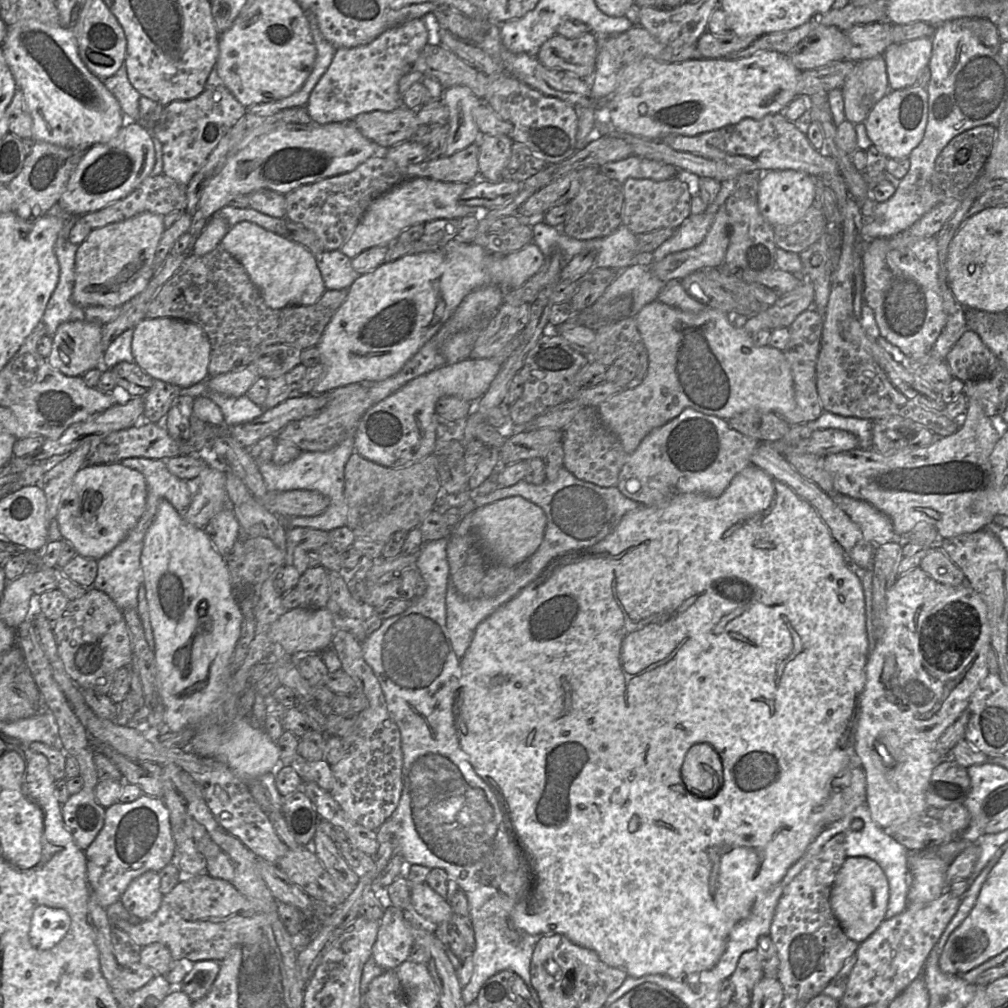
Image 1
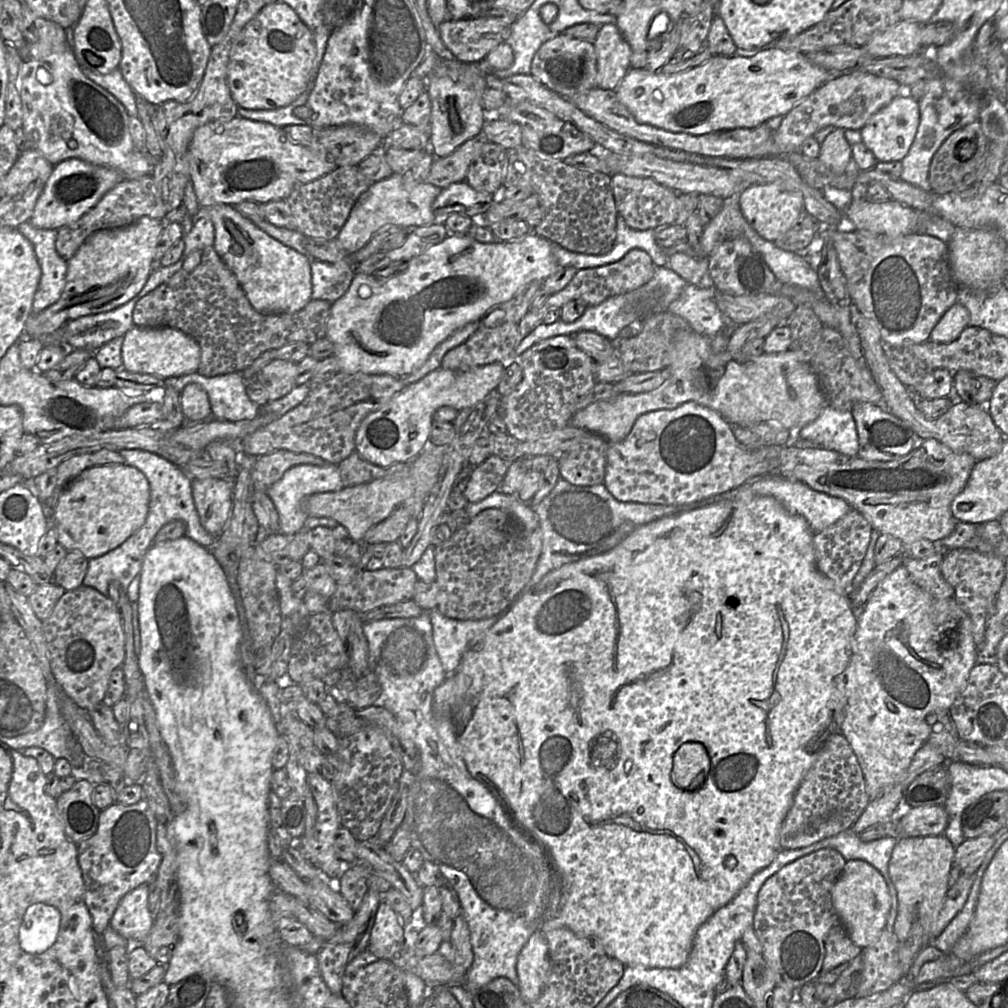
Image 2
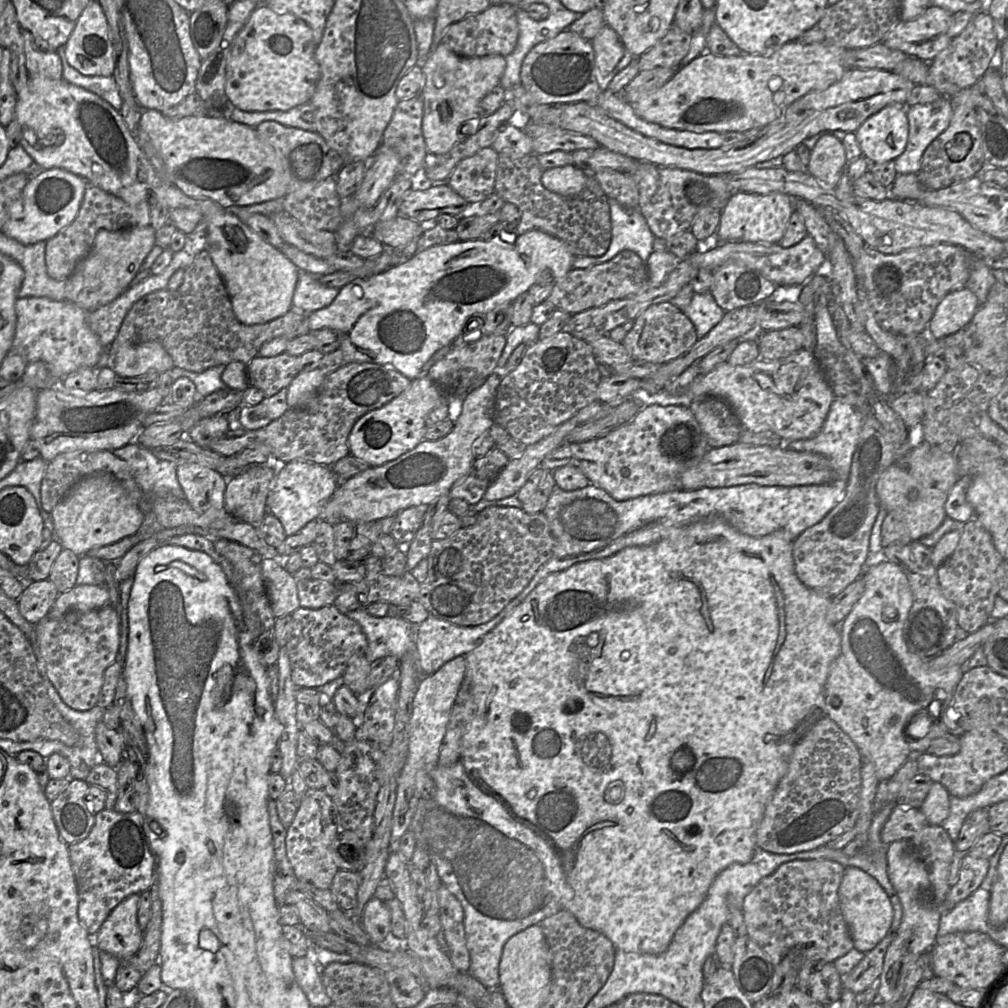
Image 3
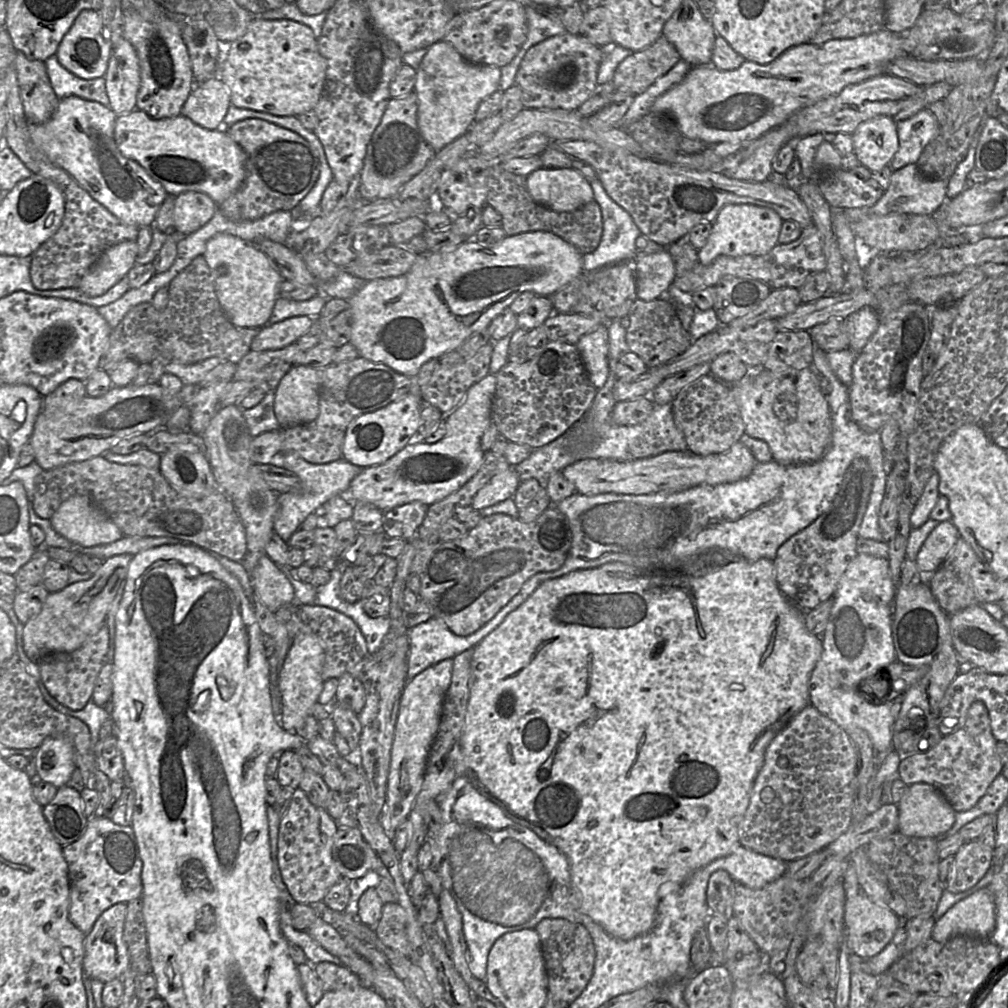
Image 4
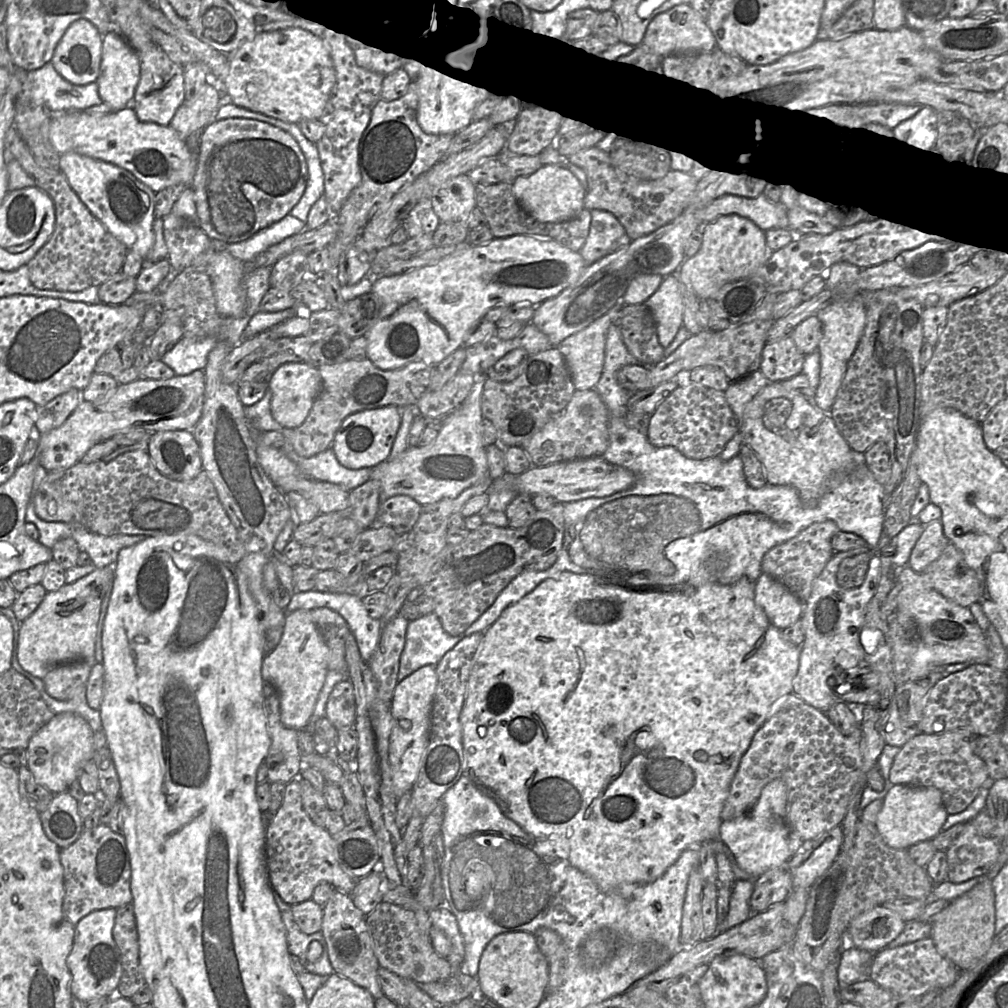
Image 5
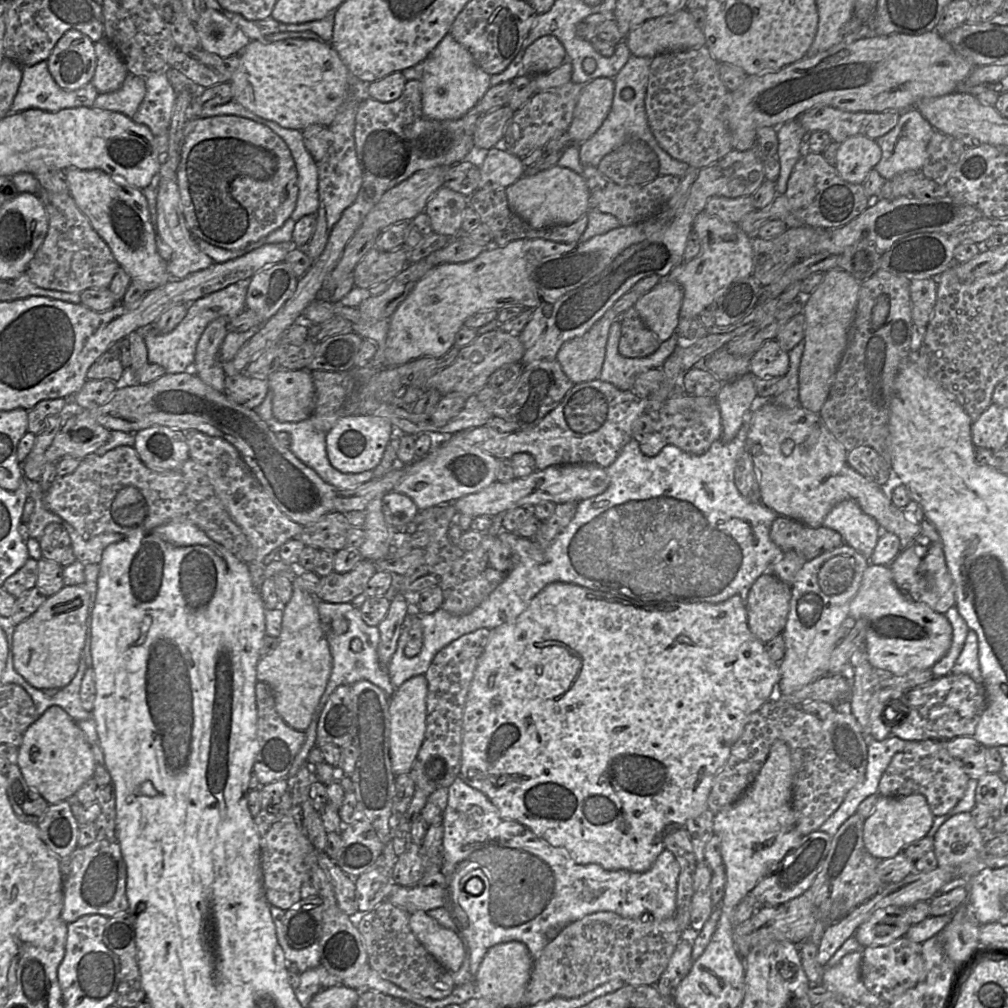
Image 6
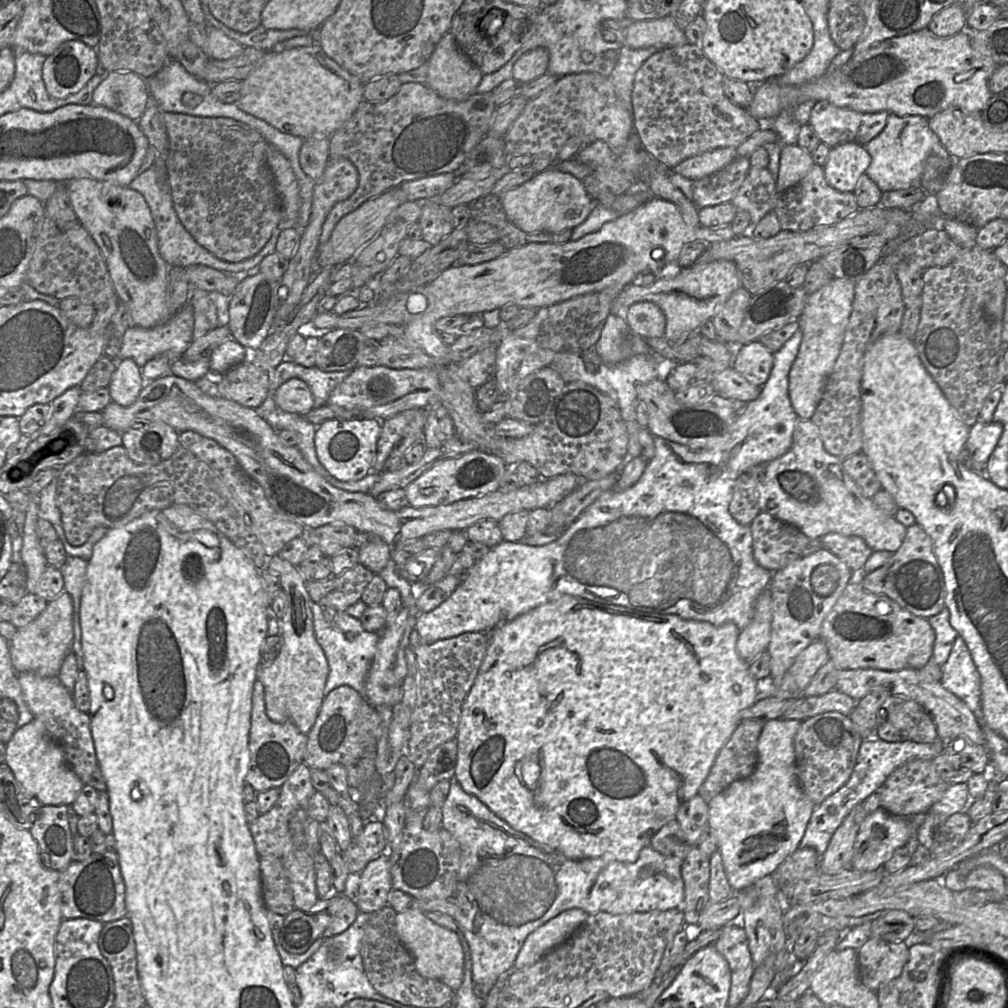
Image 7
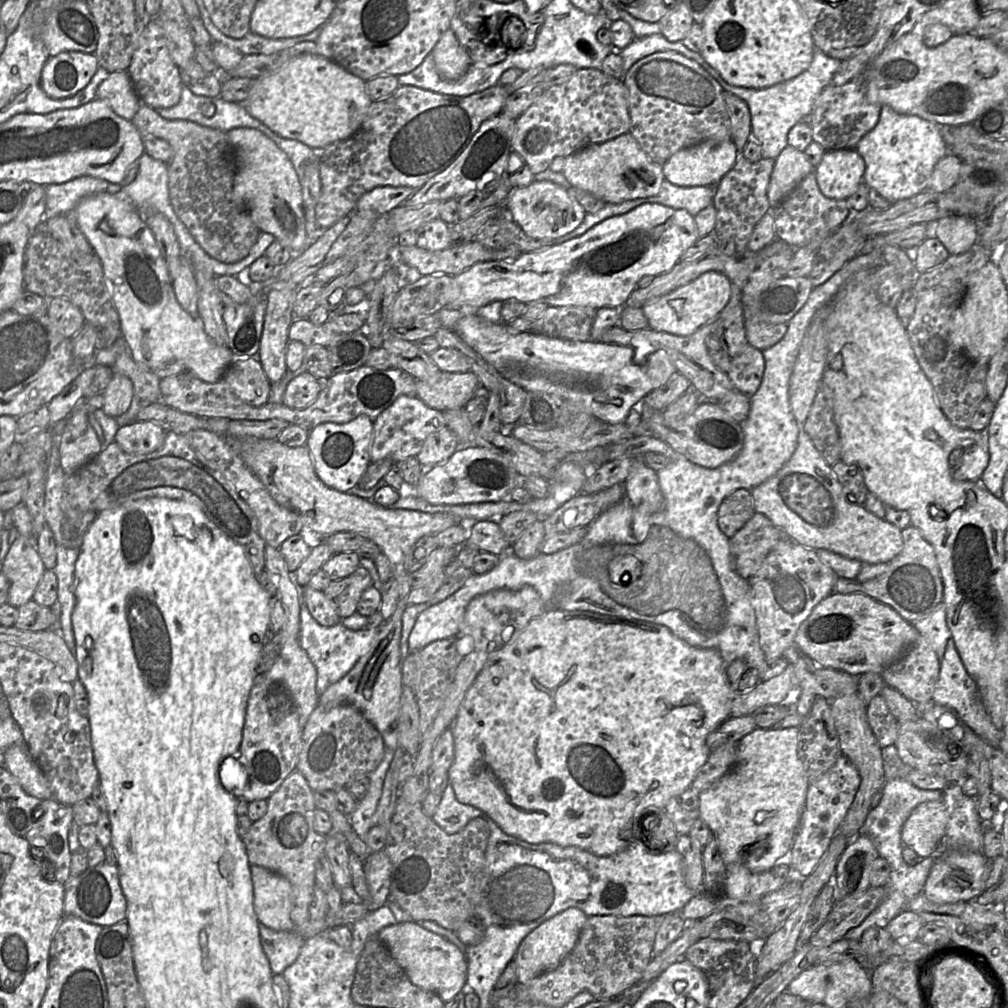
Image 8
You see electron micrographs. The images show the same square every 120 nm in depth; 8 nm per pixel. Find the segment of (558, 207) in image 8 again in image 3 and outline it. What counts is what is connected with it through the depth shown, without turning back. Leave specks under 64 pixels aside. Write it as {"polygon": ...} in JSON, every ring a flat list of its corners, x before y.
{"polygon":[[566,165,544,170,541,182,551,192,563,197,574,197,586,186,588,174,583,170]]}

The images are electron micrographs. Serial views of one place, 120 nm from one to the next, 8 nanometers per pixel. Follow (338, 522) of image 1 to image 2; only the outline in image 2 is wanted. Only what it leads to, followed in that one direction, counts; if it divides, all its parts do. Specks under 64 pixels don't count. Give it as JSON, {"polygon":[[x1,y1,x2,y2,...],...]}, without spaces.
{"polygon":[[298,464,289,468,283,476,267,490,267,494,279,514,279,529,277,532,292,537,302,529,313,529,317,526,326,526,334,529,339,524,336,520,327,517,309,516,303,508,303,500,312,494,336,492,343,489,343,487,339,468,336,464,326,466]]}

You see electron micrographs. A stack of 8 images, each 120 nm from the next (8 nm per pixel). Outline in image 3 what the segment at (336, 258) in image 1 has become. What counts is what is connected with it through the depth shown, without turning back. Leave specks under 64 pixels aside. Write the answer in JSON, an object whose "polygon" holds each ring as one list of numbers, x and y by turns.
{"polygon":[[299,269,292,307,300,308,307,313,323,309,334,301,339,290,322,285,314,274]]}

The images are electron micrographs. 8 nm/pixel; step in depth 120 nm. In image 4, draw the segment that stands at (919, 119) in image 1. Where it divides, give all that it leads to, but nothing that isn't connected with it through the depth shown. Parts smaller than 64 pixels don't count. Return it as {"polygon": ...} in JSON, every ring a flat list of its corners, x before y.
{"polygon":[[878,116,860,124,851,134,853,154,871,172,889,165,898,150,897,123,893,117]]}

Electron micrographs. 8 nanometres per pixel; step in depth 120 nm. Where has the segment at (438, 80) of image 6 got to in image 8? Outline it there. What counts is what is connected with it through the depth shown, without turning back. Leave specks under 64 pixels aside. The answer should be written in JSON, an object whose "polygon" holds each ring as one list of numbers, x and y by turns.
{"polygon":[[450,28,442,34,431,54,437,72,447,80,459,79,473,63]]}

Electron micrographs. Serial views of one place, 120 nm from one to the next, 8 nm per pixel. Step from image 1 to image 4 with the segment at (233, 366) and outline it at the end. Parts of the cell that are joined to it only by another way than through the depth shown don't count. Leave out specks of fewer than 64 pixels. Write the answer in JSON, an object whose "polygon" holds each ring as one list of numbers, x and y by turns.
{"polygon":[[203,255,194,258,169,283,168,293,168,303,163,310,157,310,151,302,145,302,136,305,125,315,112,330,108,346,99,360,99,369,110,371,125,361,150,364,159,355,169,359,170,362,186,365,198,363,211,357,218,357,223,361,237,364,251,350,251,343,261,327,238,327,228,320,218,301,213,274]]}

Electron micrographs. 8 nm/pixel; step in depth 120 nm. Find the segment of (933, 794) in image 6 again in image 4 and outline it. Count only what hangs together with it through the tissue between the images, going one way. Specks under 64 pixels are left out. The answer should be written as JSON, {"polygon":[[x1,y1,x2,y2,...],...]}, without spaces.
{"polygon":[[975,701,968,710,966,723,962,728,943,736,936,746,926,752,903,757,898,768,898,777,908,785,919,782,933,785,944,794,955,812,967,811,1001,774,1003,763,996,744,988,709,983,702]]}

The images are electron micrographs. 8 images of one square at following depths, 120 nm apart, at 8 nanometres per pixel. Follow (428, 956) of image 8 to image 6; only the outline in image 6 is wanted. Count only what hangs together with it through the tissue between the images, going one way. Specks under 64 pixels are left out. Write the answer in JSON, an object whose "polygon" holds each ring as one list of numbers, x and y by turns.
{"polygon":[[427,912,412,913,409,923,414,935,447,971,459,970,466,952,458,934,440,925]]}

